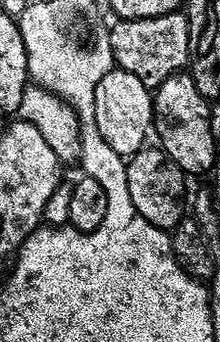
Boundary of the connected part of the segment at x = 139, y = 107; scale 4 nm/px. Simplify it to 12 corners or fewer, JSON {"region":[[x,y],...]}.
{"region":[[117,67],[95,86],[95,127],[118,154],[145,146],[151,88]]}

